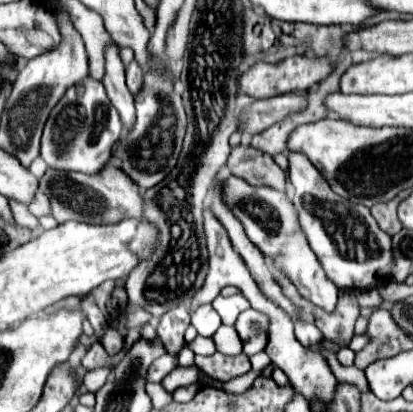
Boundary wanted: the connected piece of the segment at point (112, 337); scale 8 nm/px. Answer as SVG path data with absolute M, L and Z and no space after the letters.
M110 327L110 329L106 331L104 339L102 339L102 345L104 345L104 349L106 349L108 355L120 353L120 349L122 349L122 337L120 337L120 333Z

